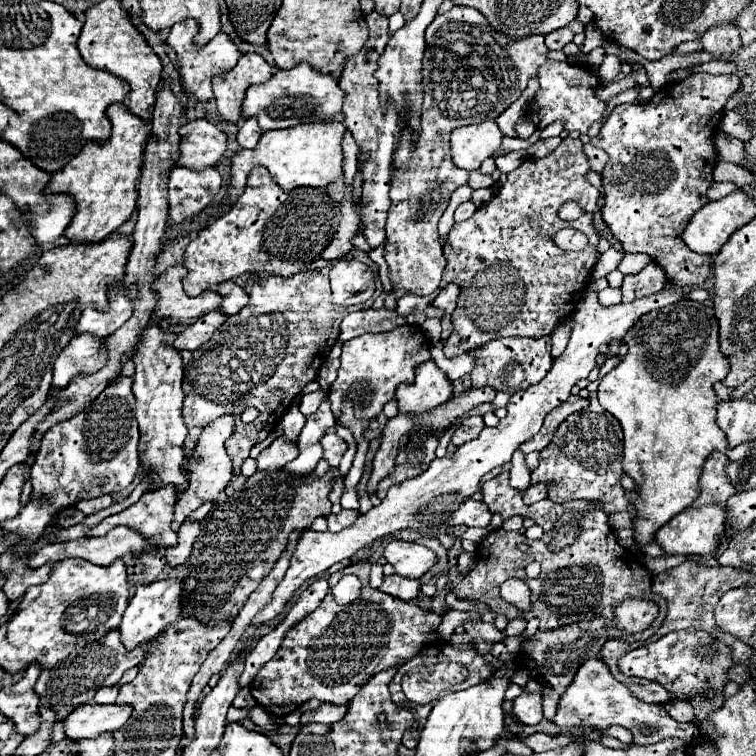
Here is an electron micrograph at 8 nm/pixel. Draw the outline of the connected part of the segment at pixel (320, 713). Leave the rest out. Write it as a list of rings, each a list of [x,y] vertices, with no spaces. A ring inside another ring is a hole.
[[[321,703],[319,709],[315,711],[305,711],[301,715],[301,723],[299,725],[307,725],[307,723],[335,723],[339,721],[347,711],[347,705],[331,705],[331,703]]]

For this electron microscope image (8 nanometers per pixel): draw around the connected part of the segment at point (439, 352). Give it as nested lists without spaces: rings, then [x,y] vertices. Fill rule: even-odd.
[[[441,343],[431,345],[431,357],[439,365],[439,369],[443,369],[447,373],[447,377],[451,381],[467,377],[475,367],[475,357],[471,353],[463,353],[463,355],[457,355],[453,359],[447,359],[443,355],[443,345]]]

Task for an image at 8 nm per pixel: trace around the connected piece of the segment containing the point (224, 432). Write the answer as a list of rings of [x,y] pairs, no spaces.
[[[223,415],[217,421],[213,421],[211,425],[207,425],[197,441],[197,447],[193,449],[193,455],[189,457],[187,463],[187,489],[183,493],[179,493],[177,505],[175,505],[175,517],[173,517],[173,529],[177,531],[179,525],[187,519],[187,515],[191,511],[195,511],[201,503],[217,499],[217,495],[227,487],[227,483],[233,477],[233,467],[231,467],[231,459],[225,451],[225,441],[233,435],[235,431],[235,417],[233,415]]]

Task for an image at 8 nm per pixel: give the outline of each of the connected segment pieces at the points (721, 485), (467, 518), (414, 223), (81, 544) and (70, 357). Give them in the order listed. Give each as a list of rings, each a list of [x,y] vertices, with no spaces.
[[[711,453],[705,461],[701,479],[699,479],[699,497],[691,503],[691,507],[699,509],[703,505],[725,505],[725,501],[739,493],[727,477],[727,465],[731,459],[725,453]]]
[[[475,499],[463,501],[447,521],[447,525],[467,525],[467,527],[487,527],[489,523],[491,523],[491,511],[483,505],[483,501]]]
[[[453,7],[451,11],[437,15],[433,23],[425,31],[427,49],[423,57],[423,105],[421,105],[421,129],[413,139],[413,129],[407,125],[409,113],[403,115],[403,121],[399,125],[399,137],[397,137],[397,149],[393,155],[393,167],[391,167],[391,207],[387,213],[387,245],[385,245],[385,261],[389,265],[389,279],[393,285],[393,291],[397,297],[405,293],[417,293],[417,295],[429,295],[439,287],[441,273],[445,269],[445,257],[443,247],[437,235],[437,223],[443,215],[443,211],[449,205],[451,193],[467,185],[469,173],[465,169],[455,167],[451,161],[451,143],[449,135],[453,129],[471,125],[471,123],[483,123],[487,119],[497,119],[527,87],[529,77],[537,73],[537,69],[547,59],[549,49],[543,43],[543,35],[529,35],[523,39],[511,39],[495,29],[491,29],[489,21],[473,7]]]
[[[115,527],[111,529],[107,535],[103,537],[81,537],[75,541],[63,541],[63,543],[51,543],[43,549],[39,549],[31,559],[29,565],[31,567],[41,567],[47,561],[63,561],[69,557],[79,557],[79,559],[87,559],[95,565],[111,565],[115,559],[123,559],[123,557],[141,557],[141,555],[155,555],[161,549],[157,545],[153,545],[147,537],[143,537],[141,533],[135,533],[135,529],[127,529],[127,527]]]
[[[81,333],[71,339],[71,343],[57,357],[53,367],[53,385],[65,387],[75,373],[95,373],[107,365],[105,339],[99,341],[91,333]]]

